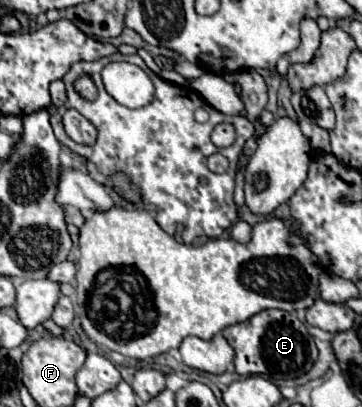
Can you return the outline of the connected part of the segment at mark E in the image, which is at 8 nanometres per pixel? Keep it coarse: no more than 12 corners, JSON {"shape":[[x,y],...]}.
{"shape":[[262,310],[224,328],[240,376],[292,380],[318,358],[306,326]]}

